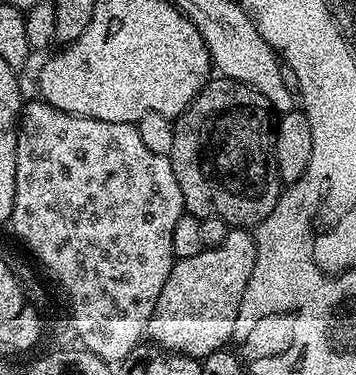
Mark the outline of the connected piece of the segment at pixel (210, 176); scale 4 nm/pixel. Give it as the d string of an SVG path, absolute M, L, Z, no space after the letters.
M209 78L191 105L174 123L174 145L170 158L174 177L178 177L178 189L182 189L185 212L201 220L218 217L232 229L254 229L266 221L279 201L282 190L274 157L275 140L274 115L262 93L233 79Z

